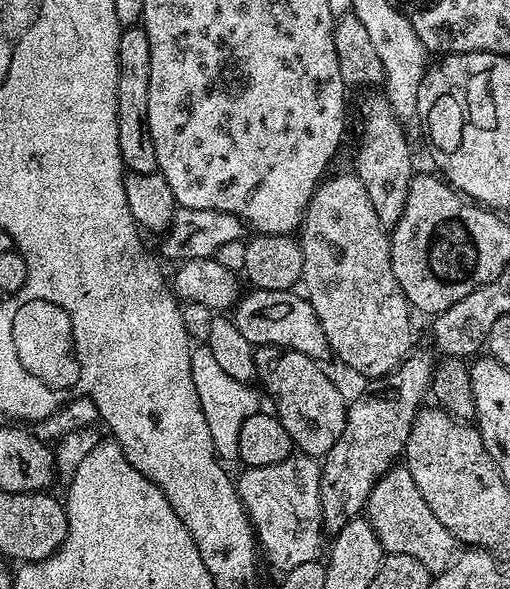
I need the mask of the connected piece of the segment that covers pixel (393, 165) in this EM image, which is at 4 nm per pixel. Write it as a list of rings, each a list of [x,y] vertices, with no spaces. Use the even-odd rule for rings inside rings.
[[[365,94],[361,100],[361,133],[357,136],[357,157],[354,158],[355,175],[363,182],[363,190],[367,190],[367,198],[371,198],[371,206],[379,222],[387,230],[391,230],[403,218],[403,206],[407,206],[407,194],[415,175],[413,169],[413,152],[409,149],[409,140],[405,137],[406,128],[402,121],[391,110],[389,100],[383,94]]]

